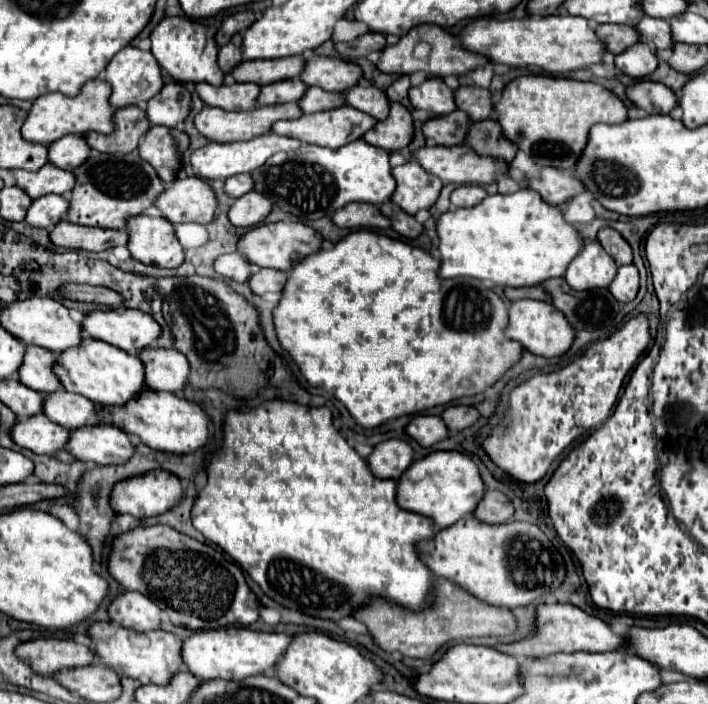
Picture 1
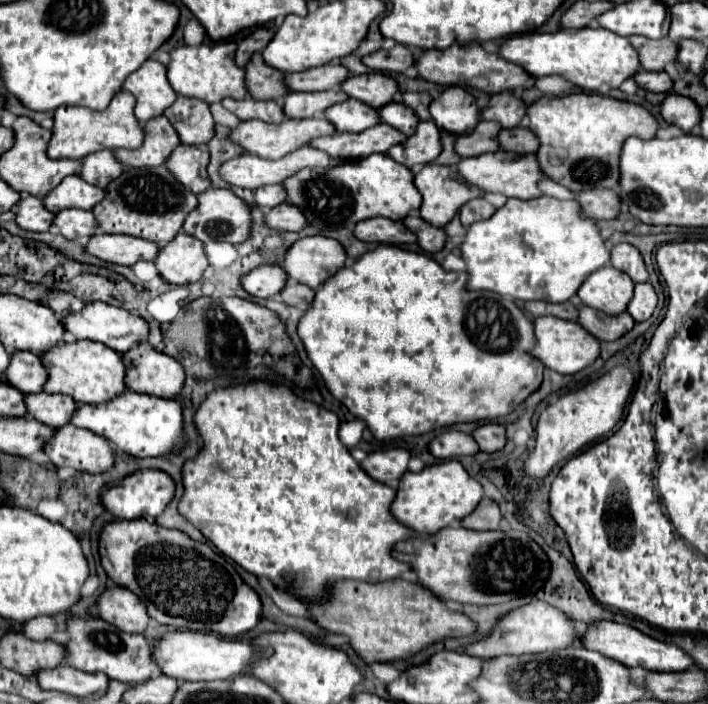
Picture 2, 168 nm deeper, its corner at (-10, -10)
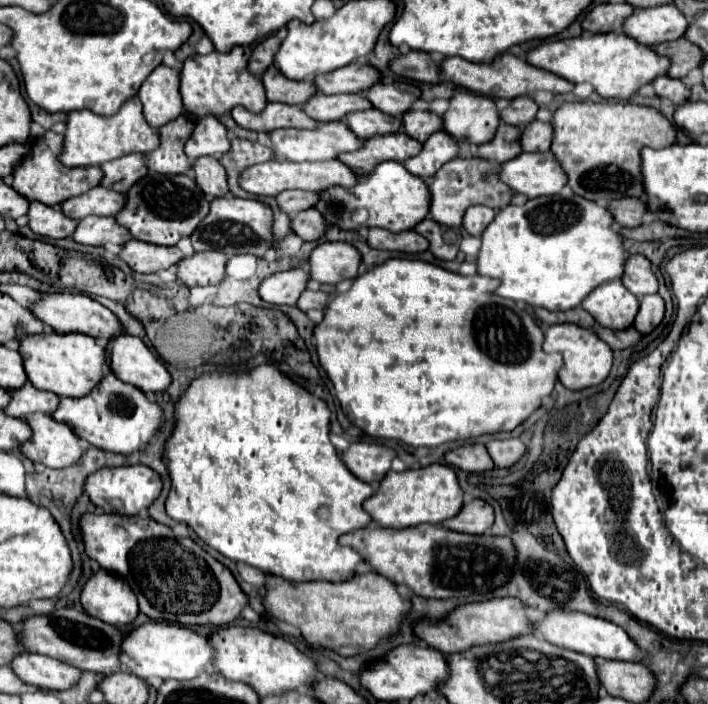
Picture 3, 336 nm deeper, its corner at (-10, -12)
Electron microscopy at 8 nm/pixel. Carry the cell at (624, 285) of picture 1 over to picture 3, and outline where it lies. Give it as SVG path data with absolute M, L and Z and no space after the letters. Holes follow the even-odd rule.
M658 294L644 296L640 300L640 312L634 320L634 328L638 328L640 334L650 334L664 318L664 300Z

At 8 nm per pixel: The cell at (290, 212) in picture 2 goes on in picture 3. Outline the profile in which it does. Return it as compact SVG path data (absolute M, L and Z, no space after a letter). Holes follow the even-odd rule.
M310 208L292 216L292 228L302 240L322 240L326 232L326 220L322 220L316 208Z

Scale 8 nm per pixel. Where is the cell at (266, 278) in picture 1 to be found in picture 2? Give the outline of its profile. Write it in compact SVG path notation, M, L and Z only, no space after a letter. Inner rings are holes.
M286 282L286 286L280 292L280 300L288 306L310 304L312 298L314 298L314 290L308 288L306 284L298 284L298 282Z

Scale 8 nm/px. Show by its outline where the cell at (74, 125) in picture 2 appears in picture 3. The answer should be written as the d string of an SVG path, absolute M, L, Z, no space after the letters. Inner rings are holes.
M130 98L118 114L102 118L90 110L74 110L68 114L68 130L64 134L64 152L60 156L62 164L68 168L80 166L100 166L114 158L142 152L148 154L158 148L158 130L150 128L142 116L142 102L138 98Z

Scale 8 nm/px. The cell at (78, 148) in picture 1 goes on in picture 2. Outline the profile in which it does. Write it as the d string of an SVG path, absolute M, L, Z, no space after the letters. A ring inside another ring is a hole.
M100 150L94 154L88 154L88 158L82 158L82 170L80 178L84 178L88 184L94 184L98 188L108 186L110 180L118 178L122 174L122 164L112 158L114 154L110 150Z

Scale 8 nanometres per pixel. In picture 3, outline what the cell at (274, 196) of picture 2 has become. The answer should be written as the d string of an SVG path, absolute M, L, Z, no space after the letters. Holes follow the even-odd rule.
M286 190L276 196L280 208L288 214L310 210L314 204L318 204L318 192L306 192L306 190Z

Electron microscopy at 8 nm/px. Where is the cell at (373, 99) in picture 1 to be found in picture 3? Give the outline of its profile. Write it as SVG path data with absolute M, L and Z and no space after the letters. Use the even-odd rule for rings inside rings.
M410 110L404 114L404 128L408 136L412 136L418 142L426 142L434 132L442 130L442 116L432 112L418 112Z

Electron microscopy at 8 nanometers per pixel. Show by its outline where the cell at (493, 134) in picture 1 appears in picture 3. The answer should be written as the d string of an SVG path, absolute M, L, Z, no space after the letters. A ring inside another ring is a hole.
M534 120L524 128L522 134L522 150L524 152L546 152L550 150L552 138L554 138L554 128L550 128L550 122L540 122Z

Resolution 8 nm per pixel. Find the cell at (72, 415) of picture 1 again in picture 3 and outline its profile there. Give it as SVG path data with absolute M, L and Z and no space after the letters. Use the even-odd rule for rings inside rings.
M26 382L18 392L10 392L10 406L6 406L8 416L22 418L32 412L44 412L52 414L58 408L58 396L52 392L42 392L34 388L30 382Z

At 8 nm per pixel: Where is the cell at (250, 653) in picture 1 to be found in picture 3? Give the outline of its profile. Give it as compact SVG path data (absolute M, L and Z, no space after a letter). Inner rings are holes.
M146 622L122 638L122 652L120 652L120 664L134 676L142 680L150 680L152 676L158 676L162 680L174 678L174 680L192 680L196 678L204 666L212 662L212 646L204 636L198 636L190 628L166 624L166 622Z

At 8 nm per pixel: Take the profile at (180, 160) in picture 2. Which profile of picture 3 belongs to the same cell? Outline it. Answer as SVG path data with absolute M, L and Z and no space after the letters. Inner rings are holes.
M214 156L198 158L192 168L196 172L196 182L204 194L214 198L228 194L228 176L222 164L218 162L218 158Z

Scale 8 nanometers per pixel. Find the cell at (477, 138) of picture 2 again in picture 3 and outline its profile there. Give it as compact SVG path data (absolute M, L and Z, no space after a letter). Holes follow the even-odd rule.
M500 124L494 140L480 146L480 156L490 162L500 162L500 164L506 160L512 160L514 156L522 152L520 136L522 136L522 128Z

